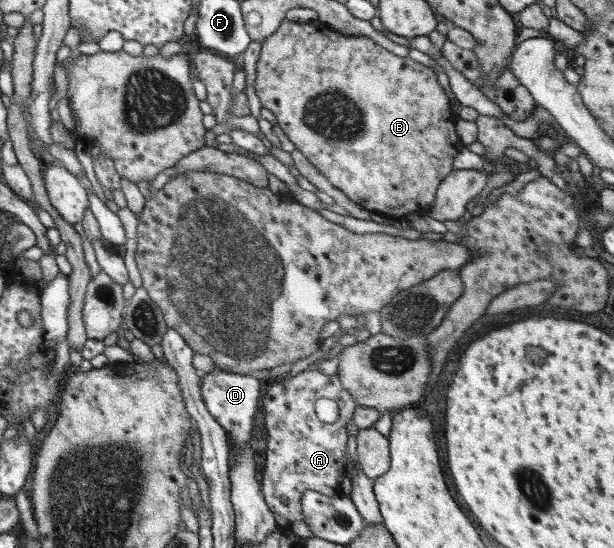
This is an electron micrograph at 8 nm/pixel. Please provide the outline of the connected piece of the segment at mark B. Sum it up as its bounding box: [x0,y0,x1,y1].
[255,19,465,220]

